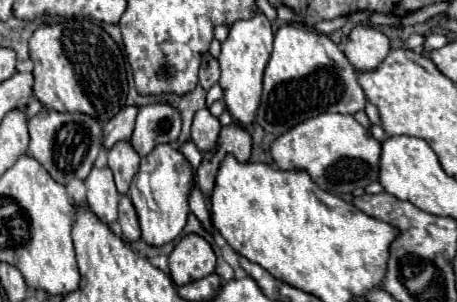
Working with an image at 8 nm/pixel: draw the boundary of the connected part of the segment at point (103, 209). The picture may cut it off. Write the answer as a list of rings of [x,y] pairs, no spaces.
[[[94,167],[92,173],[86,177],[84,185],[88,191],[88,205],[98,215],[98,219],[102,219],[104,223],[116,221],[120,193],[116,191],[112,171],[108,167]]]

